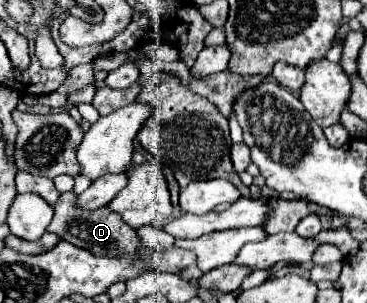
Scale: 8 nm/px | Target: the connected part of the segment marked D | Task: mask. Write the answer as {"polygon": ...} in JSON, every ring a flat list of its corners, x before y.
{"polygon":[[65,192,59,196,53,210,55,210,55,214,53,214,53,220,47,228,47,232,53,232,59,238,63,238,75,246,89,250,95,256,117,256,117,258,139,260,139,254,143,252,141,238,137,236,137,232,133,228,123,224,123,220,115,212,111,212,107,206,99,208,99,210,75,208,75,194]]}

